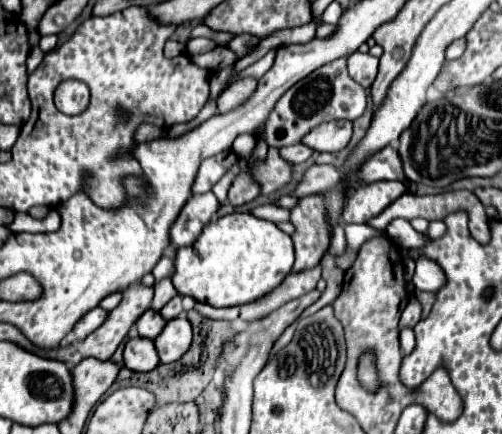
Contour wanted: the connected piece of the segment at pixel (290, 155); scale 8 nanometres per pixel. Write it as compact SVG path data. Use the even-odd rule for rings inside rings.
M297 143L297 145L289 145L289 147L281 147L281 149L279 149L279 155L281 155L287 163L297 165L297 163L307 161L307 159L313 155L313 151L309 151L309 147L301 147L301 143Z

